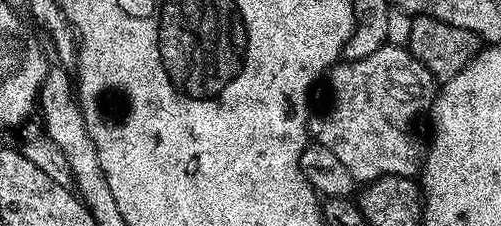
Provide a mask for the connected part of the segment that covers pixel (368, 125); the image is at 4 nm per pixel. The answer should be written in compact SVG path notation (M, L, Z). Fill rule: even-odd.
M384 46L376 49L376 53L368 53L368 57L363 59L352 59L349 61L339 61L330 68L328 72L328 83L330 79L330 104L326 107L326 112L322 115L322 120L318 123L317 142L322 143L328 149L332 149L332 153L336 153L336 157L340 157L340 162L348 168L348 173L352 173L352 177L359 184L365 185L374 179L379 179L385 175L404 175L414 177L419 174L422 161L424 158L424 147L418 144L418 135L414 132L414 122L418 119L418 114L425 112L430 104L434 102L436 94L436 80L430 70L414 55L410 54L405 46L394 47Z

